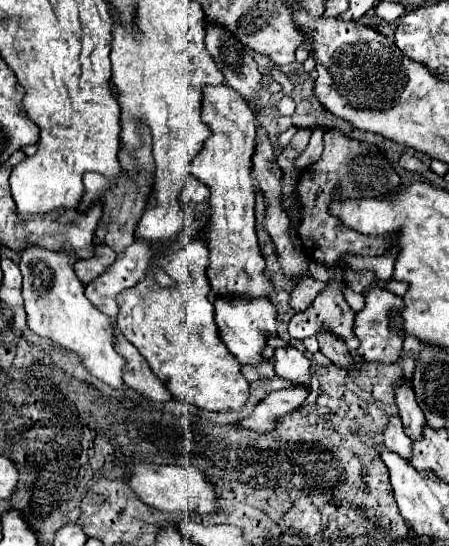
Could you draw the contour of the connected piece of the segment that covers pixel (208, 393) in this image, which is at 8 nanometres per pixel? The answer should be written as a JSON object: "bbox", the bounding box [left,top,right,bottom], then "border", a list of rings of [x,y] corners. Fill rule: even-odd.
{"bbox":[116,240,250,410],"border":[[[192,240],[192,242],[188,242],[184,248],[180,248],[180,250],[176,250],[176,252],[170,252],[168,256],[162,256],[154,266],[160,268],[162,272],[166,272],[166,274],[174,280],[174,286],[160,286],[160,284],[154,282],[152,274],[146,274],[146,278],[140,280],[136,286],[132,286],[132,288],[128,288],[128,290],[122,290],[122,292],[118,294],[118,298],[116,298],[118,308],[120,308],[120,312],[118,312],[118,316],[116,316],[116,326],[118,326],[118,330],[124,334],[124,338],[126,338],[128,342],[132,342],[132,344],[140,350],[140,354],[148,360],[148,364],[150,364],[150,368],[154,370],[154,374],[156,374],[160,380],[164,380],[166,388],[170,390],[170,394],[172,394],[174,398],[178,398],[178,400],[188,400],[188,402],[192,402],[192,404],[196,404],[198,408],[204,408],[204,410],[228,410],[228,408],[232,408],[232,410],[242,410],[244,404],[246,404],[246,400],[248,400],[248,394],[250,394],[250,392],[248,392],[250,384],[248,384],[248,380],[246,380],[246,378],[242,376],[242,372],[240,372],[240,362],[234,358],[234,354],[230,354],[230,350],[228,350],[228,348],[224,346],[224,342],[220,340],[218,328],[216,328],[216,324],[214,324],[214,306],[212,306],[212,302],[210,302],[210,292],[212,292],[212,288],[208,286],[208,276],[206,276],[206,268],[208,268],[208,246],[206,246],[206,242],[202,242],[202,240]]]}

